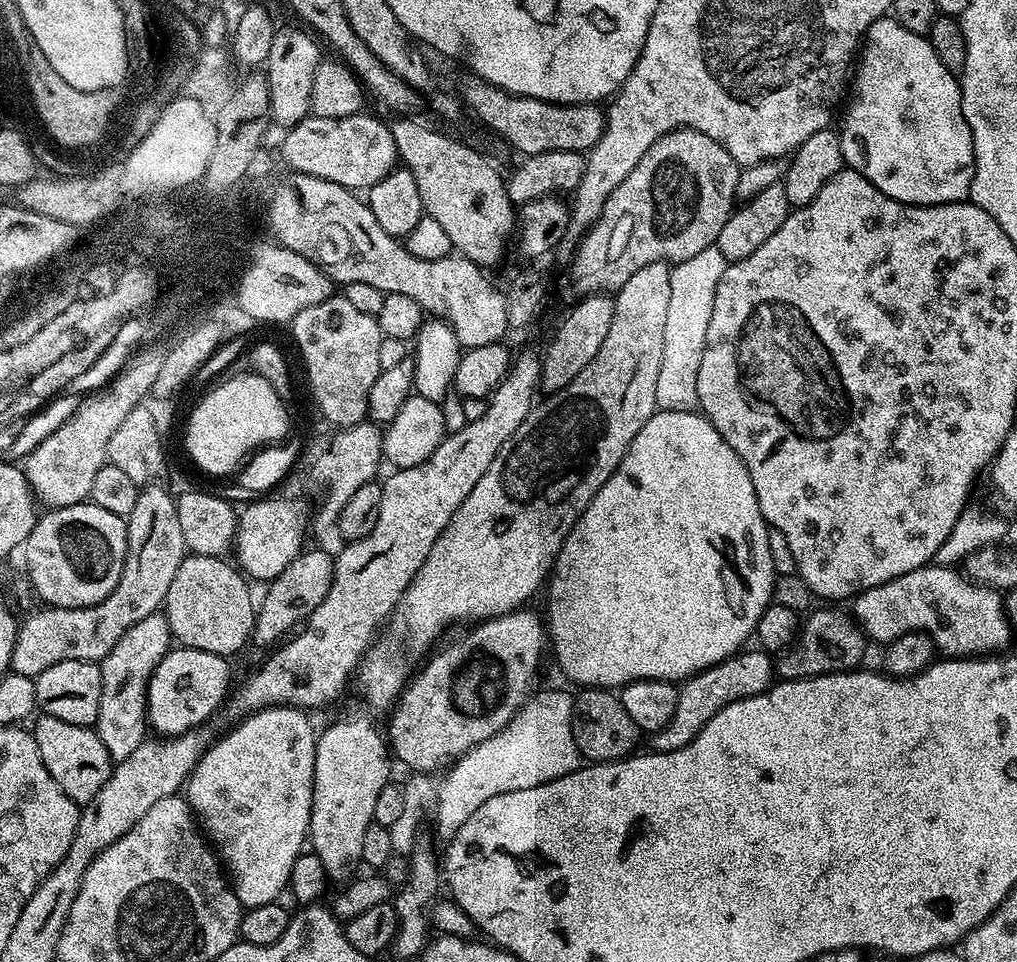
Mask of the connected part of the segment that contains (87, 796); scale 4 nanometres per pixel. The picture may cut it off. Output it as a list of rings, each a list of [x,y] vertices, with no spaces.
[[[40,714],[35,720],[36,728],[31,729],[31,734],[38,742],[38,754],[46,770],[50,770],[50,778],[58,782],[61,790],[75,804],[89,804],[94,794],[98,794],[98,790],[106,786],[106,782],[112,777],[114,767],[106,746],[102,746],[102,738],[98,738],[98,734],[92,728],[74,726],[70,722],[62,722],[62,718]]]

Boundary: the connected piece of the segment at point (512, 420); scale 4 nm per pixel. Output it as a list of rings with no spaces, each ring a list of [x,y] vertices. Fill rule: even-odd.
[[[524,352],[517,360],[515,357],[504,381],[496,387],[487,401],[486,414],[482,414],[482,418],[467,421],[464,428],[447,433],[437,449],[420,465],[396,468],[392,472],[393,476],[388,481],[383,481],[382,506],[378,506],[378,522],[374,522],[374,530],[370,530],[366,538],[345,543],[344,549],[335,553],[330,588],[322,602],[318,602],[318,610],[311,612],[308,619],[303,621],[302,627],[295,633],[296,637],[293,635],[285,639],[260,669],[237,692],[235,689],[231,693],[230,704],[232,700],[232,708],[237,712],[237,717],[251,716],[253,712],[277,706],[301,710],[324,708],[343,694],[344,687],[348,680],[350,684],[353,679],[369,644],[392,615],[414,574],[418,574],[422,562],[426,562],[426,554],[430,554],[434,542],[442,534],[450,518],[454,518],[458,506],[466,502],[466,494],[470,494],[478,478],[486,474],[490,462],[494,462],[494,454],[502,450],[506,438],[510,438],[510,434],[514,434],[514,430],[518,430],[518,426],[522,426],[522,422],[526,422],[526,418],[532,413],[532,395],[538,392],[541,363],[541,357],[537,353],[535,356],[532,352]]]

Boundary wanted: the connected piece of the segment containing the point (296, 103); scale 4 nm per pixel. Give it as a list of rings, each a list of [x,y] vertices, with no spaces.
[[[281,27],[274,34],[274,42],[270,42],[270,54],[266,61],[268,115],[271,123],[276,123],[280,130],[293,128],[312,111],[314,70],[318,70],[322,53],[316,46],[317,41],[303,27],[300,28]]]

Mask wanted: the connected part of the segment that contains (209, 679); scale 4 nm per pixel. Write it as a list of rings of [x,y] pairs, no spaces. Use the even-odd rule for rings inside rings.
[[[183,646],[173,647],[148,680],[148,722],[153,733],[161,737],[181,736],[199,728],[216,712],[220,703],[229,695],[229,661],[206,650]],[[225,695],[225,696],[224,696]],[[156,731],[156,732],[155,732]]]

